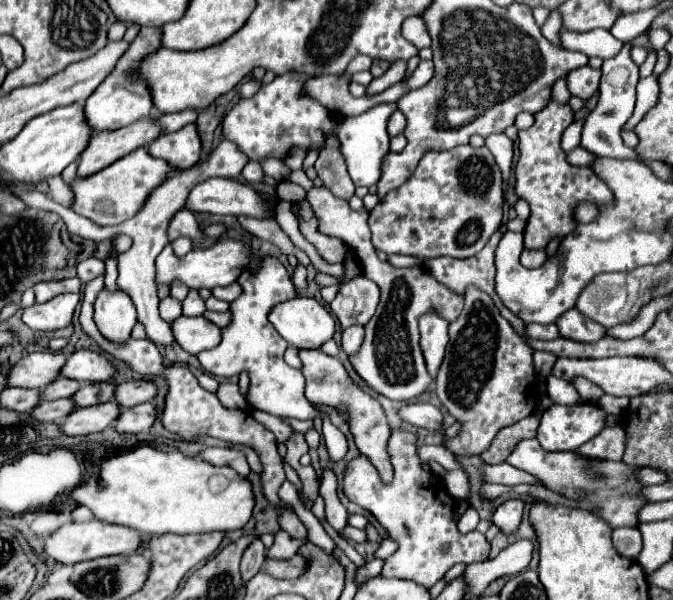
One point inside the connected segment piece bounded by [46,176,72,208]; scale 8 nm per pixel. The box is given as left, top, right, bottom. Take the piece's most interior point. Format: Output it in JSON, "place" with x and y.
{"place":[59,191]}

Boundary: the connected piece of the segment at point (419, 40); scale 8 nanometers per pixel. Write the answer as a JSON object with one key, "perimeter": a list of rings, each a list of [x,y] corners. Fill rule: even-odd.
{"perimeter":[[[422,16],[408,17],[408,20],[402,24],[402,34],[404,34],[404,38],[408,38],[418,50],[430,46],[430,34],[428,34],[428,30],[426,30],[426,26],[424,26]]]}

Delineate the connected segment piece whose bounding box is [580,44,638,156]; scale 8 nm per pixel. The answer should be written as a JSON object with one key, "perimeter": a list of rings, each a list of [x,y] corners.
{"perimeter":[[[624,44],[622,50],[602,64],[602,78],[600,78],[600,98],[598,106],[590,112],[582,128],[580,146],[592,152],[594,156],[616,156],[616,134],[628,122],[634,112],[636,102],[636,82],[638,82],[638,66],[630,58],[630,44]]]}

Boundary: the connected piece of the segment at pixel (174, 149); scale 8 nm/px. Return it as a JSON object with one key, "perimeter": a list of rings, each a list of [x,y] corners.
{"perimeter":[[[188,124],[178,132],[168,132],[150,142],[148,150],[154,158],[164,158],[172,168],[192,168],[200,160],[200,138],[196,124]]]}

